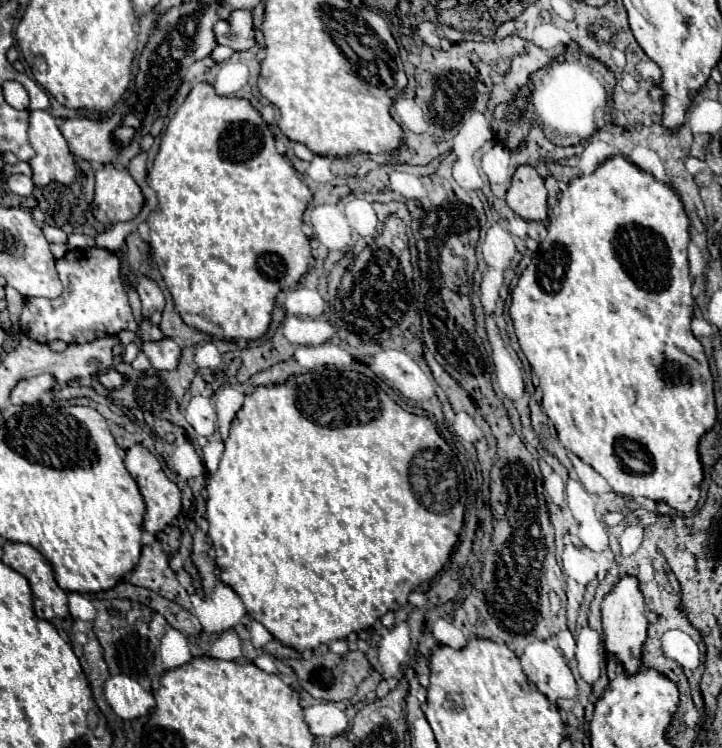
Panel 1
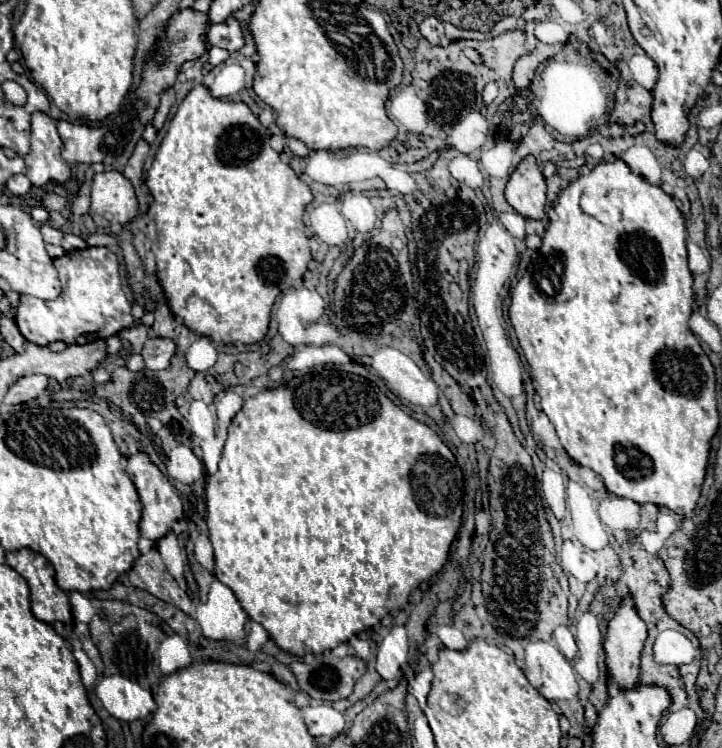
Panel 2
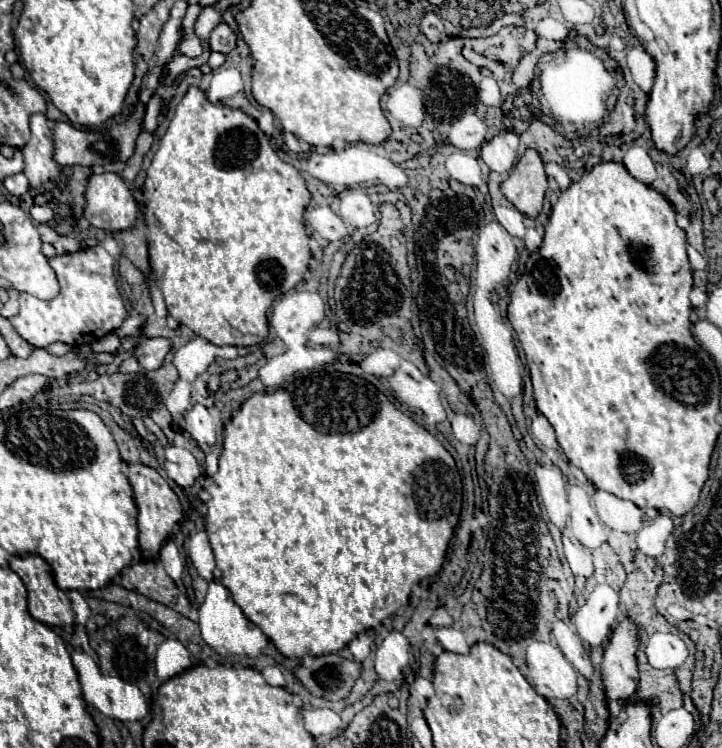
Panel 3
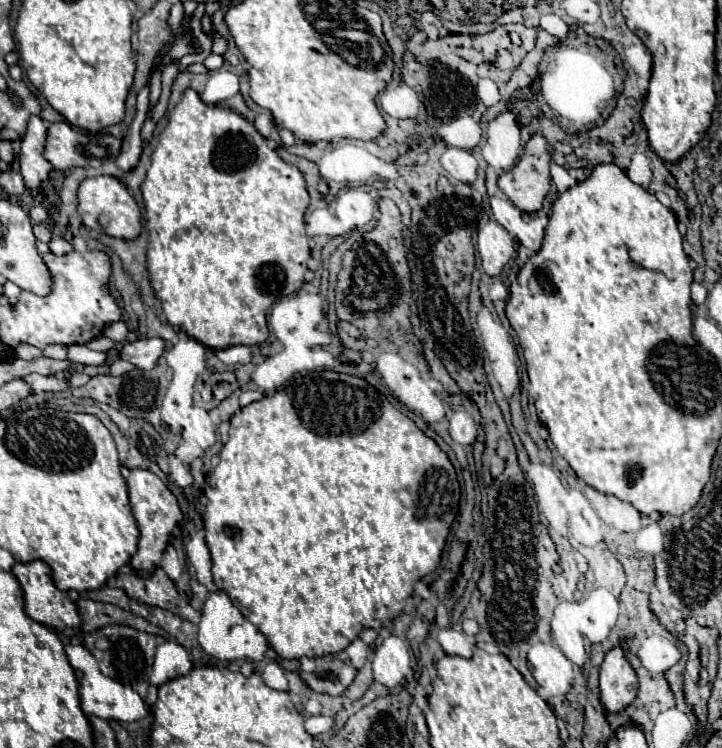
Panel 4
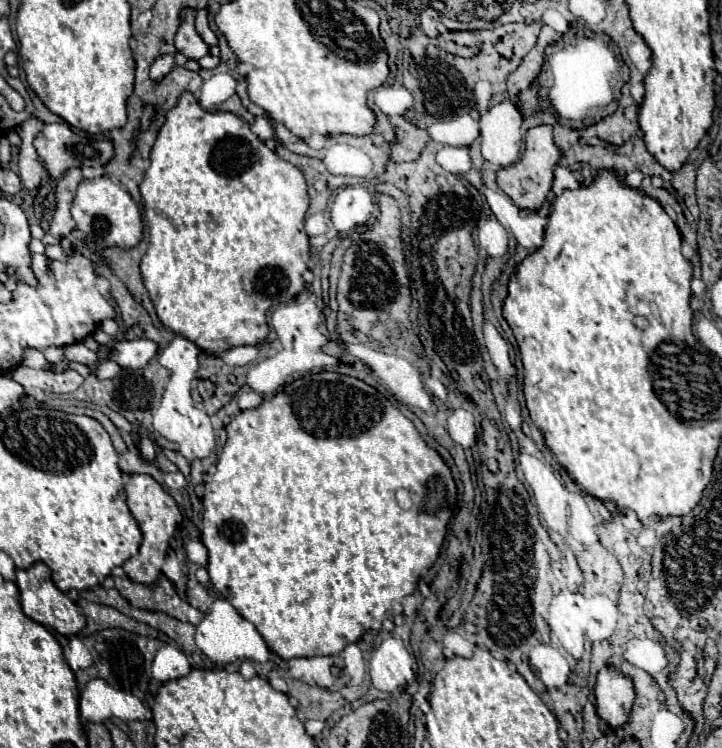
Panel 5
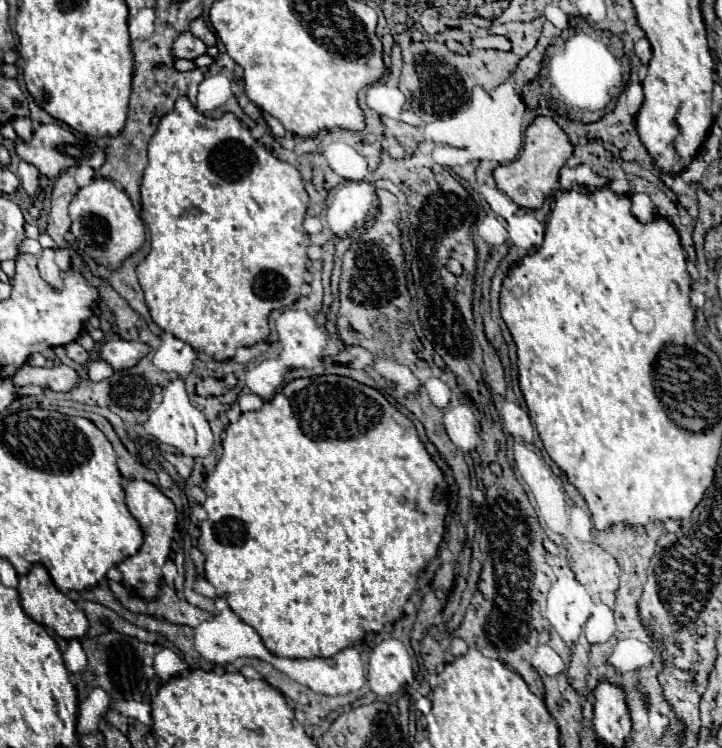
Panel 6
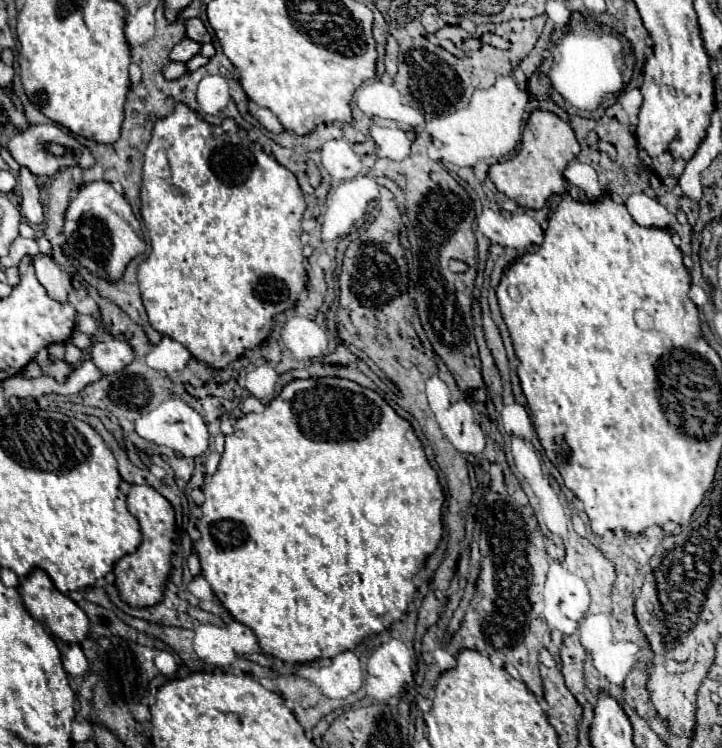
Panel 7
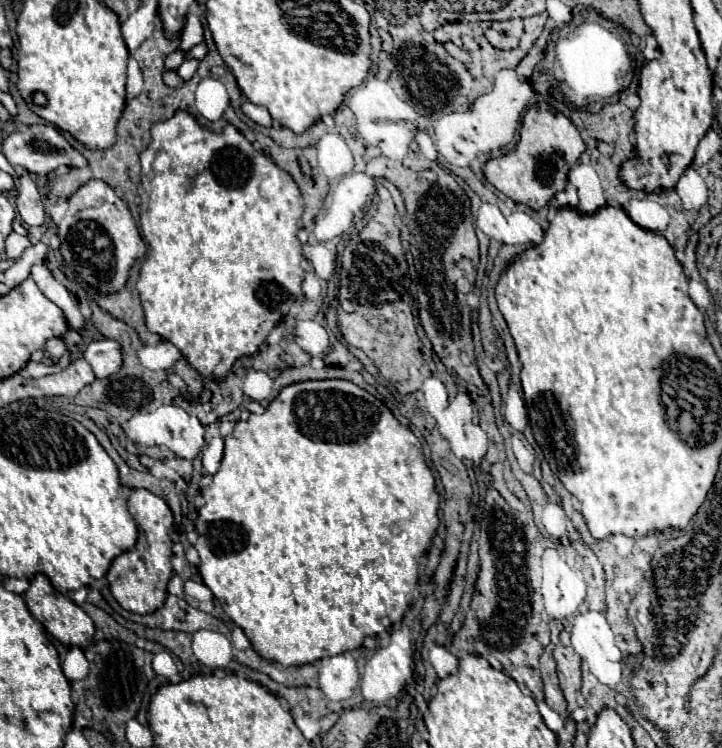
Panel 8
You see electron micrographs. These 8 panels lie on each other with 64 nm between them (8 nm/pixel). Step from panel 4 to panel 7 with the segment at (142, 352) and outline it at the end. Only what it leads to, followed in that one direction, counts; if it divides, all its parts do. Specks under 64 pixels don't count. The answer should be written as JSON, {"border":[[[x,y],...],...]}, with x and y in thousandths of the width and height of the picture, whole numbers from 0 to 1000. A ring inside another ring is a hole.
{"border":[[[150,455],[150,457],[130,457],[125,465],[125,479],[133,492],[150,503],[166,497],[175,487],[183,484],[183,465],[172,455]]]}

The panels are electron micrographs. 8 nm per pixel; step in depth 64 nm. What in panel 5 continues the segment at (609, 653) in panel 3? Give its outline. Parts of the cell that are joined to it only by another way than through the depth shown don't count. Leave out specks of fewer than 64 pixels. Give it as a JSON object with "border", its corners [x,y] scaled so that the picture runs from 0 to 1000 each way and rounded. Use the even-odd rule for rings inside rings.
{"border":[[[834,893],[823,917],[825,952],[834,963],[834,979],[864,973],[878,939],[875,909],[856,901],[850,893]]]}

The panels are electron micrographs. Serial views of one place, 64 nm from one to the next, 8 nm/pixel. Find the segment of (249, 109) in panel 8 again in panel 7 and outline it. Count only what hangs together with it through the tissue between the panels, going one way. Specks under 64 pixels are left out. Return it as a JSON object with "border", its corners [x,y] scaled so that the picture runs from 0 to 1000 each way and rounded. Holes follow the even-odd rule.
{"border":[[[346,142],[346,152],[374,176],[391,176],[391,166],[385,163],[385,158],[371,147],[371,144],[360,144],[360,142]]]}

